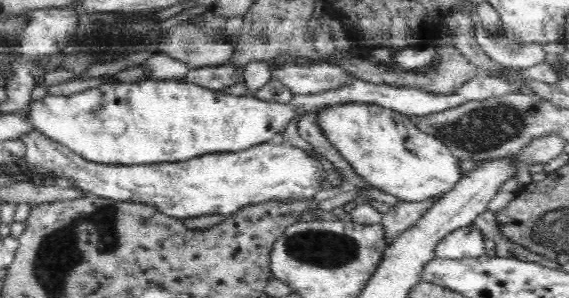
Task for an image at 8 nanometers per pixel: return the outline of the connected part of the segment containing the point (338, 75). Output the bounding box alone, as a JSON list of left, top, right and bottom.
[266,59,358,95]

